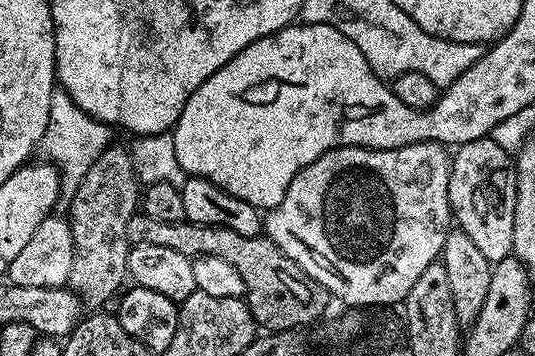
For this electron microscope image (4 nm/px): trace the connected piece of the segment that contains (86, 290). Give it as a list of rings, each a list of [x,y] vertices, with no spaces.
[[[118,144],[108,146],[85,174],[85,179],[78,186],[67,208],[75,252],[73,268],[69,272],[69,286],[88,307],[106,307],[103,305],[111,297],[114,299],[128,281],[129,243],[125,224],[129,224],[131,215],[136,213],[140,202],[141,183],[135,172],[135,161]]]

